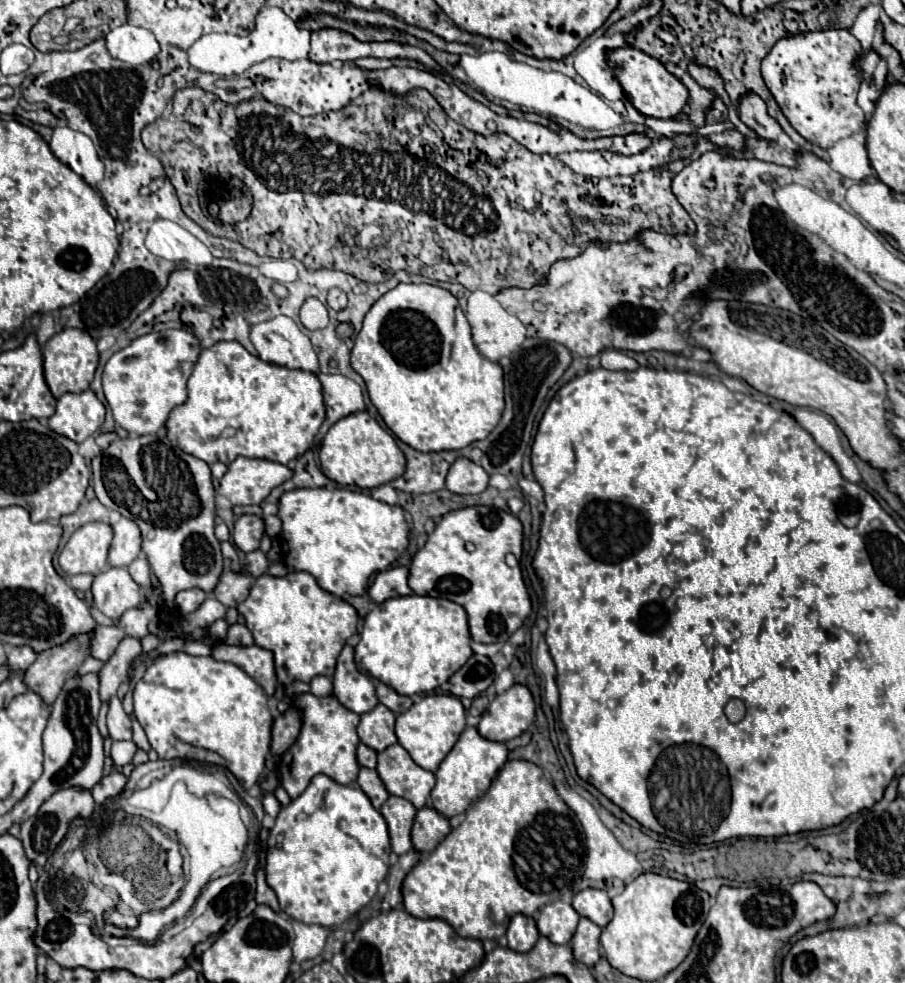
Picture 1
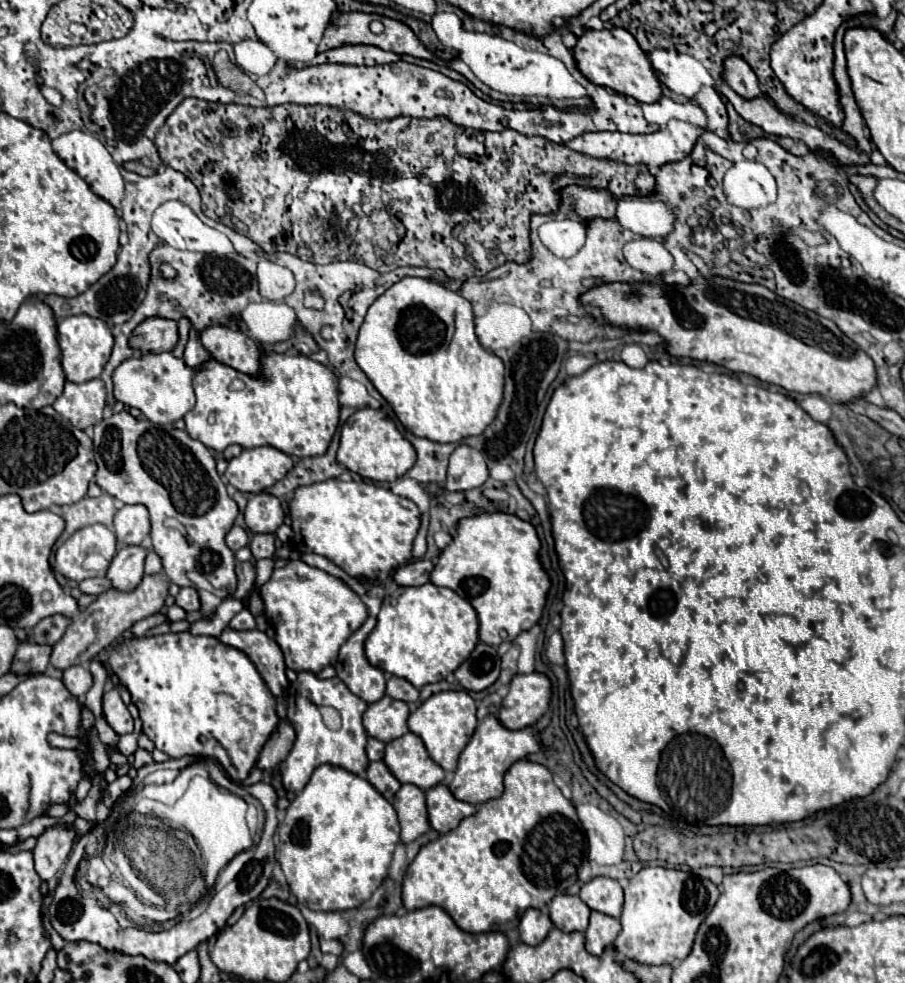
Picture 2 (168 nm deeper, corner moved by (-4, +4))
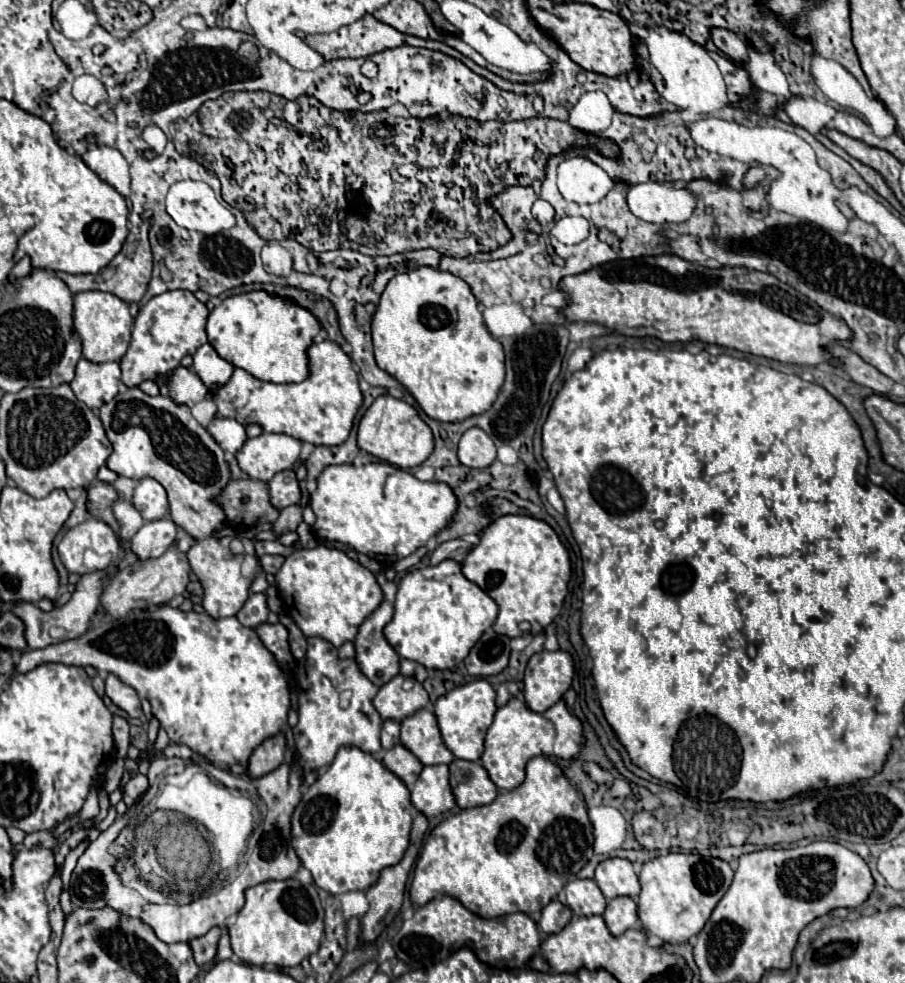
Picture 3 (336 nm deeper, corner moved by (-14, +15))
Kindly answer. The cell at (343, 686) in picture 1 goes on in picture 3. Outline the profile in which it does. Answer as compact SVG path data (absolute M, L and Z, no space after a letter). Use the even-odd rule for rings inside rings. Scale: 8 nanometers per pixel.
M383 599L359 627L355 637L355 661L361 673L377 687L399 675L399 655L383 637L383 627L391 621L391 617L393 603Z

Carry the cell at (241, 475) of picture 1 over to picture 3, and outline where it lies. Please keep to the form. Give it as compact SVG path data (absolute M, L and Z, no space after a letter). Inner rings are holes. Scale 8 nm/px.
M261 433L259 437L247 439L237 451L241 471L251 479L267 483L275 473L291 469L301 455L301 441L283 433Z

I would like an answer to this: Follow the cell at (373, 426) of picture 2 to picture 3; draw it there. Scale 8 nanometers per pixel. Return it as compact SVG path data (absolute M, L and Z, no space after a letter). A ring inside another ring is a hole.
M379 395L359 421L357 445L377 459L387 461L389 465L395 465L399 469L411 469L421 465L431 455L433 435L411 405L391 395Z

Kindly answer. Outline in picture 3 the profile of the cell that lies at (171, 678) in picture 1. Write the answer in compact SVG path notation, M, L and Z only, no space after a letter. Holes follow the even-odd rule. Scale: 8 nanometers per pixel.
M169 605L157 607L143 619L129 615L119 621L95 623L85 635L49 645L45 649L25 651L15 663L17 673L29 673L43 663L65 663L65 665L93 665L97 671L117 675L123 683L133 687L151 703L153 717L167 731L169 739L177 745L187 745L191 751L205 755L217 767L229 767L235 763L247 765L251 751L261 745L267 737L275 735L287 725L289 713L289 687L287 677L275 663L273 655L265 649L257 633L245 625L239 625L237 617L213 619L207 613L183 613Z

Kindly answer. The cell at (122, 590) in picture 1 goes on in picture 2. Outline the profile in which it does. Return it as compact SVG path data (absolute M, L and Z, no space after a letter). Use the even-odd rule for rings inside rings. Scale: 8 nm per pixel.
M125 546L121 548L109 564L107 578L117 590L133 590L143 580L147 550L143 546Z

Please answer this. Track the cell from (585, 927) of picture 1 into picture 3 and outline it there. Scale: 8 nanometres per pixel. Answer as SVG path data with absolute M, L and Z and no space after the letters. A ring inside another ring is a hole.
M615 897L607 903L603 919L611 935L621 935L637 925L637 905L631 897Z

